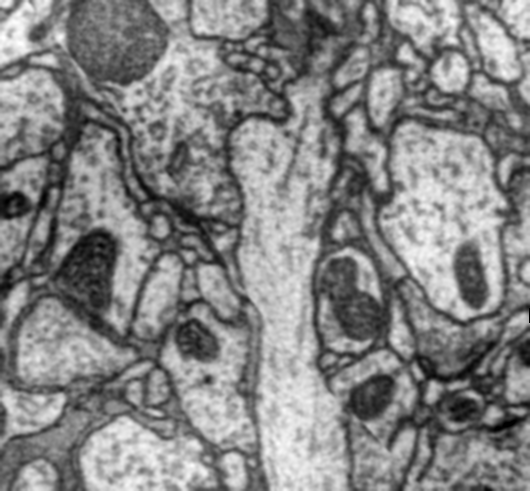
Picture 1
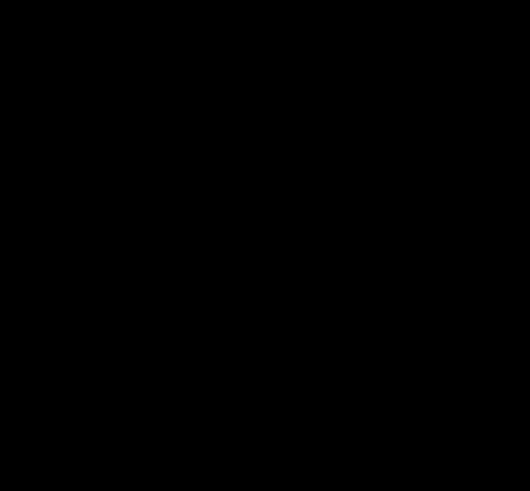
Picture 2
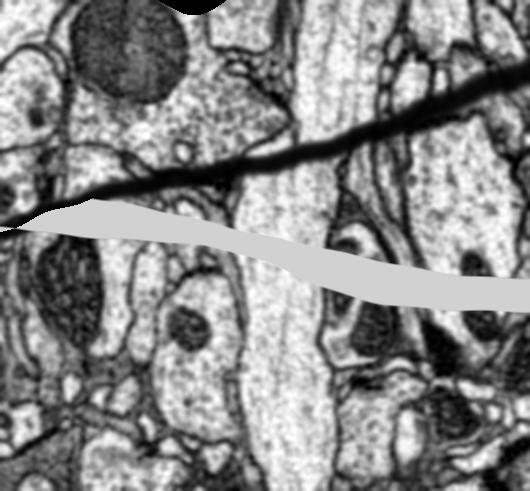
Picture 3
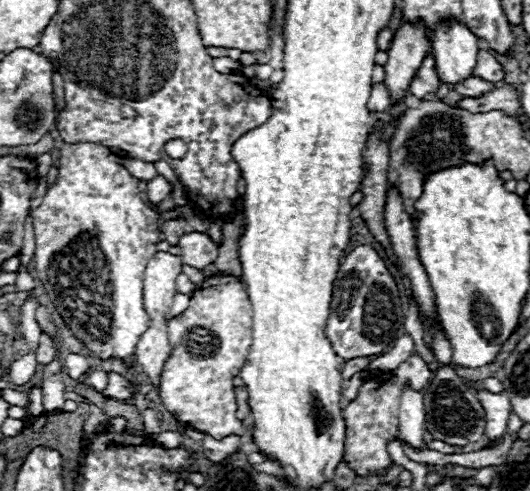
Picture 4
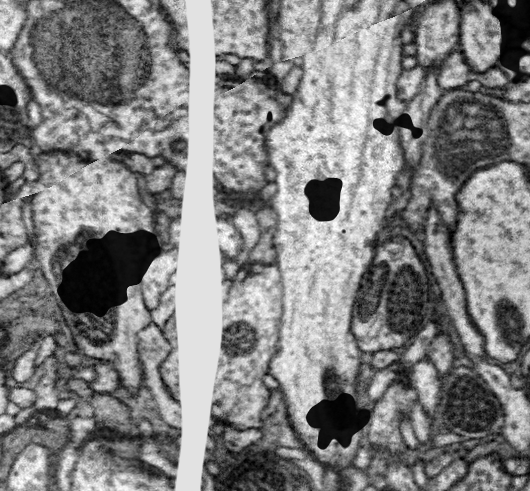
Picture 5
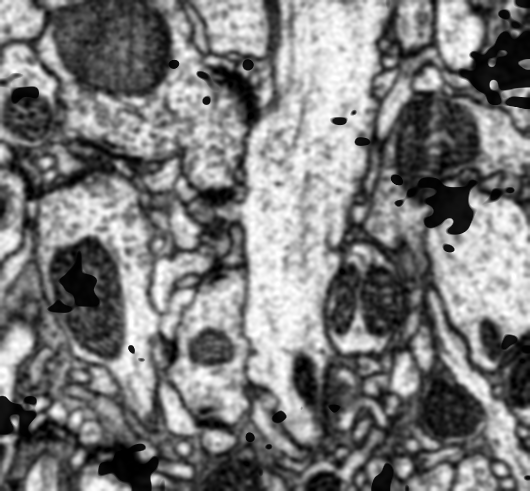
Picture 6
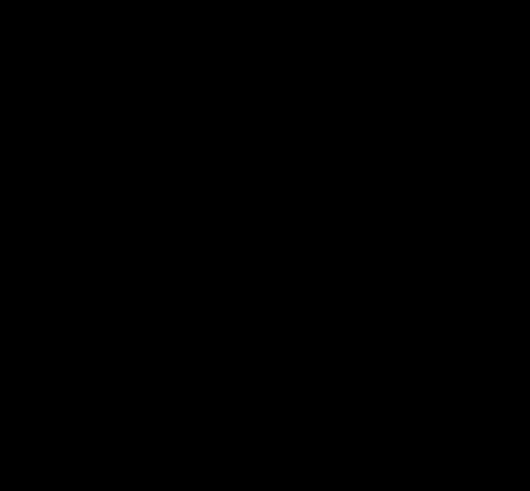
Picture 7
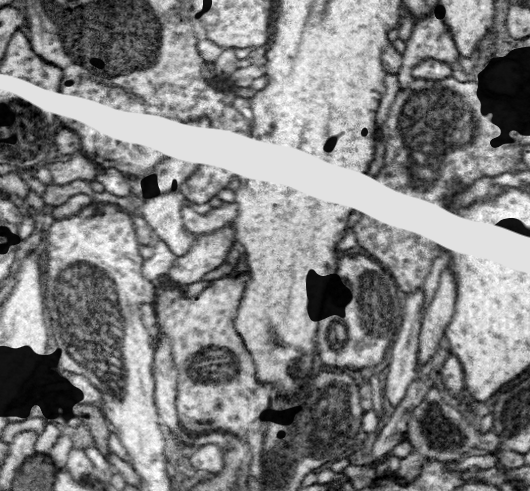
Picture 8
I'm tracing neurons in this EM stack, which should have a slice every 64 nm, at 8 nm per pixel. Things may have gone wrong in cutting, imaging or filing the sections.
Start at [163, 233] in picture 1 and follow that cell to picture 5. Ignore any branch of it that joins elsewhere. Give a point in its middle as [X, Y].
[159, 181]

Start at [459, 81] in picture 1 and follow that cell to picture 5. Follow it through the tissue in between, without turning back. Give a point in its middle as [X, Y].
[485, 35]

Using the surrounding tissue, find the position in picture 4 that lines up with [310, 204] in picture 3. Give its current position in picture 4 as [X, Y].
[318, 233]

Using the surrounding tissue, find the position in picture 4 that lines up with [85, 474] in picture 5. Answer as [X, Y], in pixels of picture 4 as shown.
[95, 478]

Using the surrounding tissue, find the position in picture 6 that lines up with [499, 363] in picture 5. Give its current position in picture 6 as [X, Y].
[479, 369]

